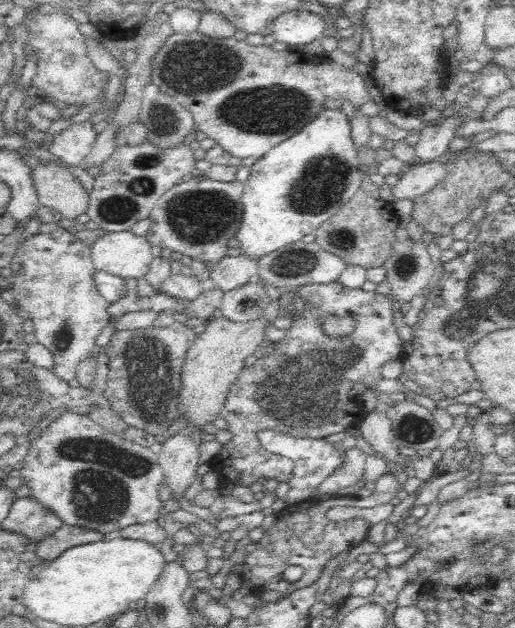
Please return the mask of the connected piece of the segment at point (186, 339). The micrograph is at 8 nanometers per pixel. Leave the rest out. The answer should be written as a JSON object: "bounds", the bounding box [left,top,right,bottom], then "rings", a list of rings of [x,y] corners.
{"bounds":[103,320,199,436],"rings":[[[192,320],[186,323],[175,321],[166,329],[144,328],[116,331],[104,347],[110,360],[110,371],[107,376],[107,388],[103,394],[108,401],[111,401],[112,409],[122,417],[126,424],[157,436],[166,434],[168,427],[179,417],[181,367],[190,346],[199,335],[194,332],[194,324]]]}

